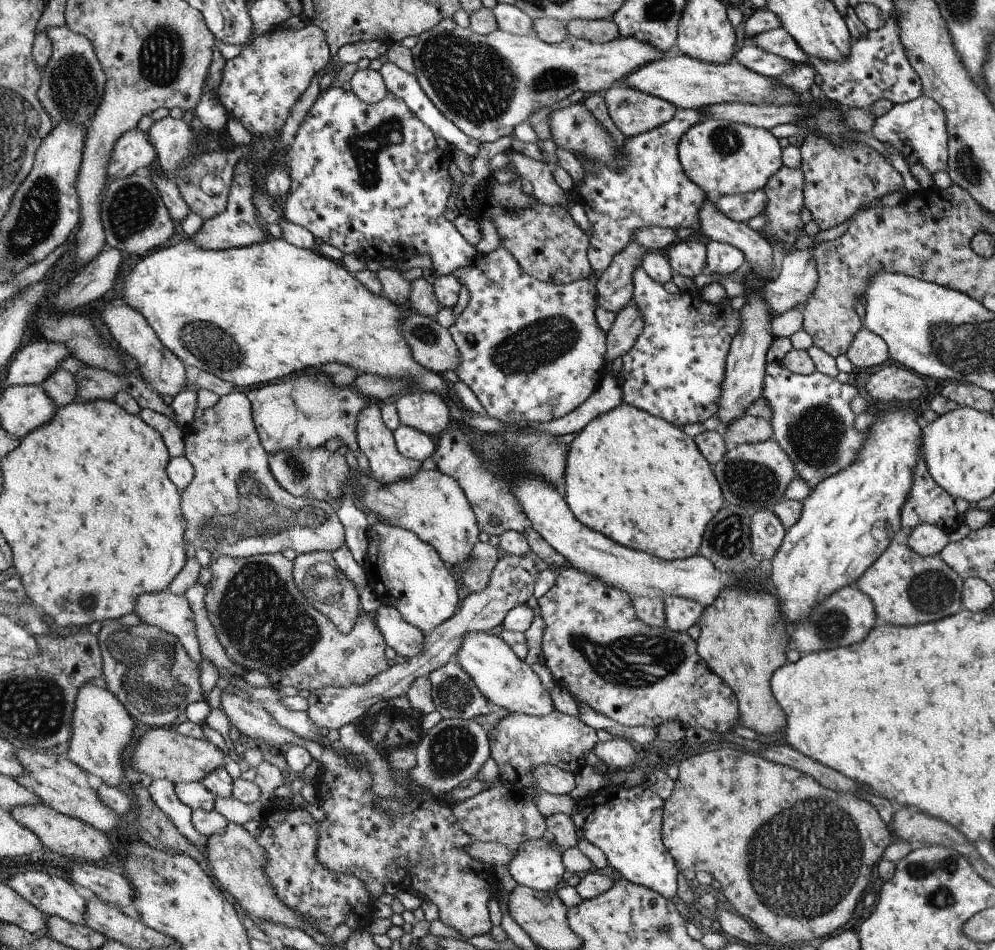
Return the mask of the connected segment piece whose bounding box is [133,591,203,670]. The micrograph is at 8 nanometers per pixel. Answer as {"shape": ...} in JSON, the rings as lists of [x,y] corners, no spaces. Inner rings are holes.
{"shape":[[[169,591],[142,594],[136,598],[133,614],[145,624],[172,634],[184,646],[184,650],[200,670],[203,656],[196,636],[194,610],[184,595],[172,594]]]}

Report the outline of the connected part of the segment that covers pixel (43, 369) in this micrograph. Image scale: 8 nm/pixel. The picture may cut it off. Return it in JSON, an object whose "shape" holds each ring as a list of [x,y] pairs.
{"shape":[[[32,342],[22,347],[8,365],[7,386],[43,385],[44,380],[56,372],[61,362],[72,358],[70,348],[58,342]]]}

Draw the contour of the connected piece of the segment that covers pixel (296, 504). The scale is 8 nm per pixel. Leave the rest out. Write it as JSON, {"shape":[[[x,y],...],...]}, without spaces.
{"shape":[[[237,389],[232,393],[220,397],[218,403],[212,408],[204,411],[200,418],[193,419],[189,424],[182,426],[181,431],[185,439],[185,458],[192,464],[194,468],[194,476],[188,487],[181,491],[181,510],[186,518],[186,545],[194,544],[196,549],[204,548],[213,553],[214,556],[222,554],[222,556],[230,557],[250,557],[259,556],[260,554],[269,553],[284,553],[287,549],[292,548],[299,554],[327,551],[334,553],[338,548],[342,548],[346,542],[346,534],[344,534],[344,526],[338,520],[337,508],[328,502],[313,500],[312,498],[294,497],[286,489],[278,485],[277,480],[273,477],[272,470],[269,469],[270,455],[266,453],[264,446],[261,444],[260,434],[257,433],[257,428],[253,420],[252,402],[249,400],[247,391]]]}

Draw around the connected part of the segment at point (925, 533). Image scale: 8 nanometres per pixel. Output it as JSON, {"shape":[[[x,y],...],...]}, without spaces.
{"shape":[[[928,523],[914,527],[908,534],[908,546],[920,556],[936,556],[949,543],[949,533]]]}

